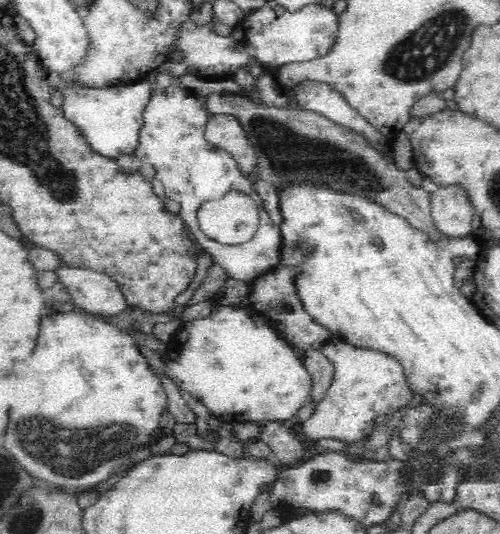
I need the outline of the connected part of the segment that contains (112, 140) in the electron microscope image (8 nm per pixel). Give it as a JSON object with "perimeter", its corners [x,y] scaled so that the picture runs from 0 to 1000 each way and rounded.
{"perimeter":[[[298,152],[194,165],[130,165],[124,204],[128,219],[144,228],[170,257],[174,270],[202,292],[234,298],[246,288],[268,288],[278,270],[278,251],[286,236],[286,210],[306,169]]]}

